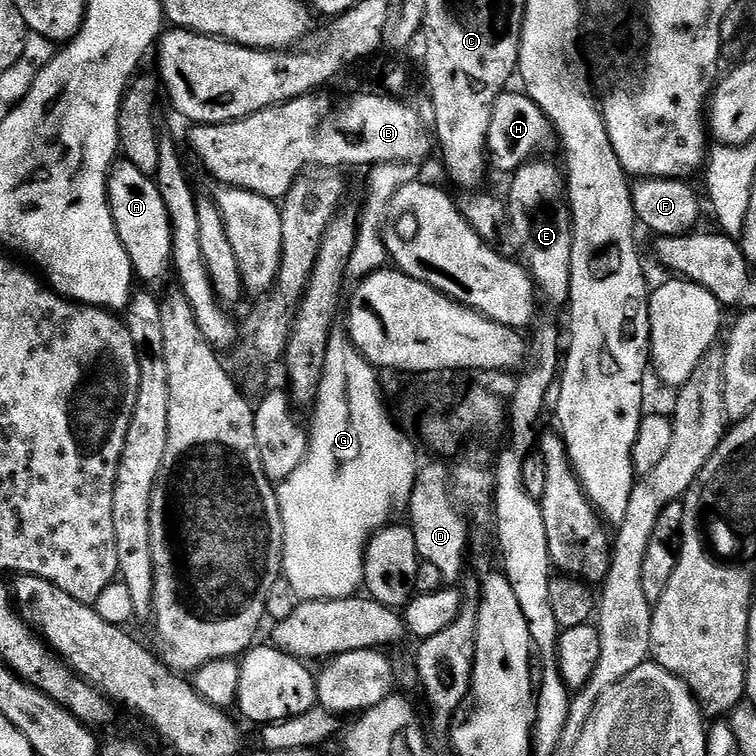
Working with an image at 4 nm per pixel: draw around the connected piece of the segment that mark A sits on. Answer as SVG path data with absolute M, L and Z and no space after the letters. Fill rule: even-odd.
M123 158L117 159L112 165L112 173L108 175L108 204L112 207L114 226L120 235L122 246L132 260L132 266L137 277L145 280L145 285L156 286L159 280L164 280L173 271L172 260L172 223L170 214L166 212L166 202L162 202L162 194L158 194L158 186L153 177L142 174L134 162Z

